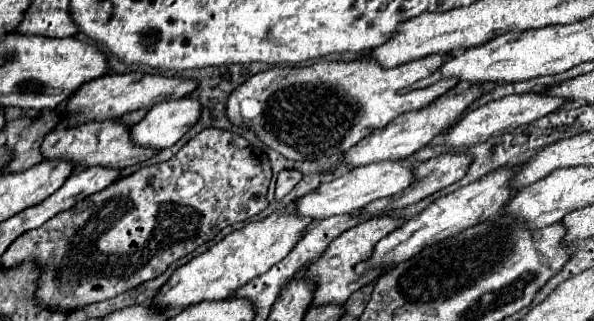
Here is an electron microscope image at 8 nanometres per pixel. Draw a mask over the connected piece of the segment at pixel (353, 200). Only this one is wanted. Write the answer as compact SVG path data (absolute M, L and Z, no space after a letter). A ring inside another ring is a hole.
M382 160L382 162L374 162L374 164L366 164L362 168L354 168L348 174L334 178L332 182L322 184L320 188L316 188L314 192L302 196L296 200L298 204L298 214L300 216L310 216L314 220L322 220L322 218L330 218L330 216L338 216L338 214L350 214L350 212L358 212L360 208L364 208L366 204L370 204L372 200L378 198L386 198L386 196L394 196L398 192L402 192L404 188L408 188L414 182L414 170L404 166L402 160Z

